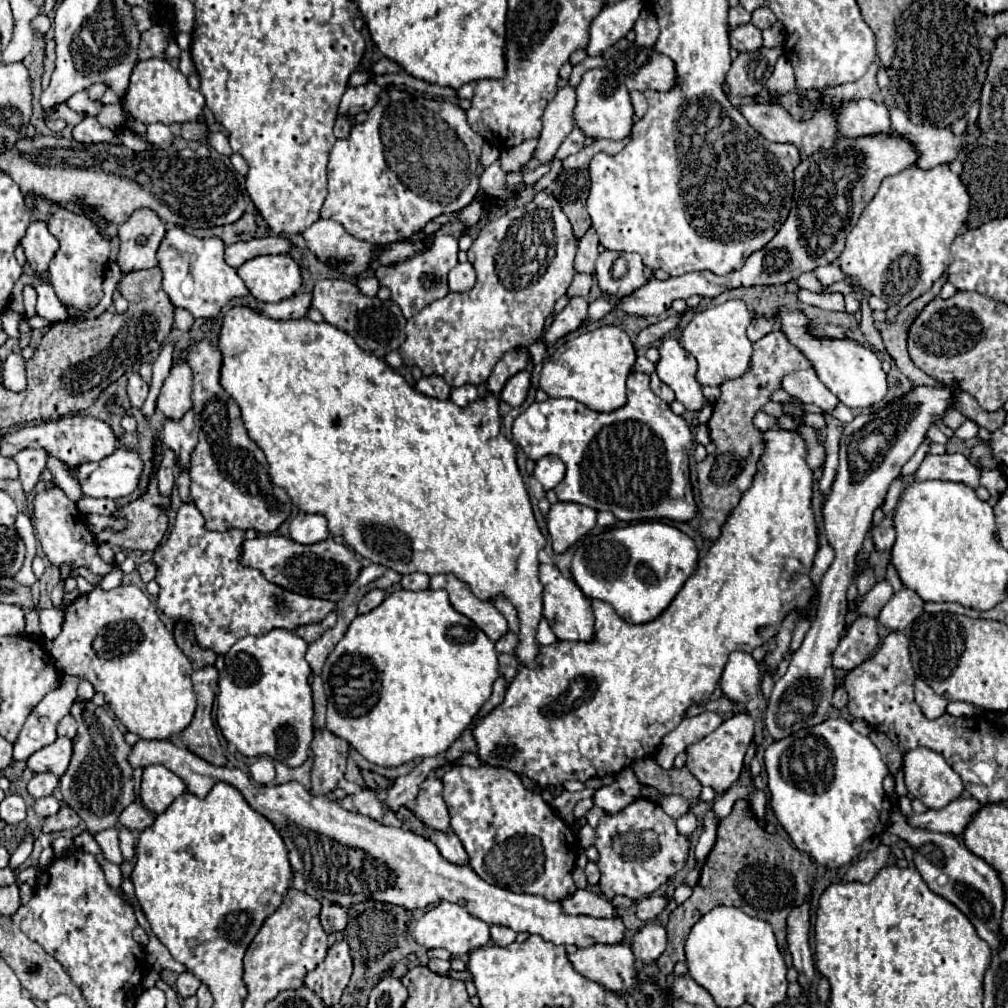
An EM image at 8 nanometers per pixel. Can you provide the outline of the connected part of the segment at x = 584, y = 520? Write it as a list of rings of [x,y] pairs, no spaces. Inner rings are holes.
[[[554,503],[546,517],[554,553],[566,551],[596,525],[596,511],[578,503]]]

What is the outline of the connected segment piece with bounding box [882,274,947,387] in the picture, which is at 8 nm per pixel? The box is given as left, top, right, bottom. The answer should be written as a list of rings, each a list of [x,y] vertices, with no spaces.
[[[943,274],[932,287],[920,295],[916,301],[912,301],[908,307],[904,307],[896,321],[892,323],[884,323],[882,327],[882,341],[886,345],[886,351],[890,353],[890,357],[896,361],[898,369],[912,381],[912,385],[940,385],[938,381],[934,381],[932,377],[928,377],[924,371],[920,371],[908,357],[908,351],[906,351],[906,337],[908,337],[908,329],[910,329],[910,323],[914,321],[914,317],[926,307],[926,303],[930,303],[932,299],[938,296],[942,286],[947,282],[947,276]]]

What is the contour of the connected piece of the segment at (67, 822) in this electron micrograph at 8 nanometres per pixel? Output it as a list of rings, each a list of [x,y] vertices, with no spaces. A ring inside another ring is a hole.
[[[62,805],[58,813],[50,815],[44,819],[44,825],[42,825],[42,833],[54,833],[54,831],[64,831],[64,829],[74,829],[78,827],[80,823],[80,817],[68,807],[68,805]]]

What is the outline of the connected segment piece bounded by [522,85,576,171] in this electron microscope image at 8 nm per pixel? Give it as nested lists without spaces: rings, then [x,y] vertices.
[[[566,85],[548,103],[548,107],[544,111],[544,117],[542,117],[544,129],[540,133],[538,149],[536,149],[532,161],[522,171],[536,169],[538,165],[542,165],[544,161],[550,161],[554,157],[554,153],[560,147],[560,143],[568,137],[568,133],[574,127],[574,121],[572,121],[574,107],[576,107],[576,89]]]

